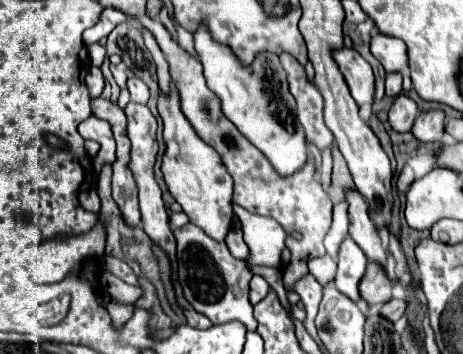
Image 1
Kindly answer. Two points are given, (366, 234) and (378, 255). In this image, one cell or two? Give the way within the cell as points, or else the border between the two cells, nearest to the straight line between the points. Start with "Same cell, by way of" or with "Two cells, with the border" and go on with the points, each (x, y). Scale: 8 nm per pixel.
Same cell, by way of (369, 246)

